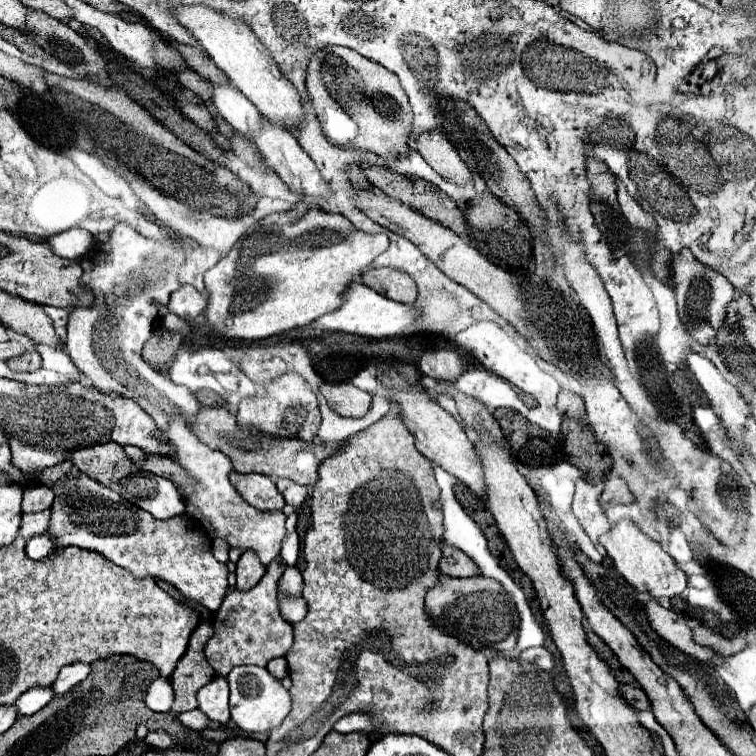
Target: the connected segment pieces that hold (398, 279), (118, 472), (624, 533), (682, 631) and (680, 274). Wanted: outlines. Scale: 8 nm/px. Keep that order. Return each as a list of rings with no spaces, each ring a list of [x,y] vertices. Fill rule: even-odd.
[[[390,267],[364,271],[362,283],[372,287],[376,293],[380,293],[392,301],[404,303],[404,305],[412,305],[418,295],[416,283],[404,271],[396,271]]]
[[[114,441],[78,449],[70,455],[70,461],[78,471],[98,471],[98,475],[114,475],[114,483],[132,473],[132,461],[124,453],[122,445]]]
[[[620,521],[600,537],[600,543],[614,561],[616,571],[636,589],[650,593],[654,599],[672,599],[686,589],[686,575],[676,567],[672,557],[650,537],[646,537],[632,521]]]
[[[650,599],[650,601],[644,603],[644,613],[646,613],[646,619],[648,619],[650,627],[662,639],[666,639],[670,645],[674,645],[676,649],[680,649],[686,655],[692,655],[692,657],[696,657],[700,661],[708,661],[708,663],[714,663],[714,661],[720,659],[710,649],[698,647],[692,641],[692,635],[690,635],[692,629],[688,627],[688,621],[686,621],[684,615],[680,615],[680,613],[676,613],[672,609],[664,609],[654,599]]]
[[[682,251],[680,259],[674,263],[674,293],[678,301],[680,321],[694,337],[700,337],[702,329],[720,329],[726,323],[726,307],[736,297],[732,283],[718,271],[698,263],[690,251]]]

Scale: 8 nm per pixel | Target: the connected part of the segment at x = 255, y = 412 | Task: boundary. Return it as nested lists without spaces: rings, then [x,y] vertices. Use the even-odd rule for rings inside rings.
[[[294,373],[278,377],[274,383],[268,385],[264,397],[246,397],[240,401],[238,413],[236,413],[238,425],[246,425],[252,429],[258,429],[264,435],[270,437],[284,437],[286,439],[302,439],[310,443],[320,427],[320,411],[318,411],[318,399],[306,385],[306,381]]]

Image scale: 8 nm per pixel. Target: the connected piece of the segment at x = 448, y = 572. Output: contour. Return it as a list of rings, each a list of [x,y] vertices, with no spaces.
[[[442,545],[442,559],[438,563],[440,575],[444,577],[474,577],[478,575],[478,569],[474,567],[474,563],[470,563],[470,559],[466,559],[466,555],[462,555],[462,551],[450,547],[450,545]]]

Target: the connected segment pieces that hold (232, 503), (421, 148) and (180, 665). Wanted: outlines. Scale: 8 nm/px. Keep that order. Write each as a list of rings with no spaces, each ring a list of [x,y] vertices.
[[[118,223],[108,233],[108,241],[96,243],[84,259],[78,259],[78,263],[84,271],[80,283],[92,291],[94,301],[90,307],[72,307],[68,315],[66,349],[72,363],[88,375],[100,391],[112,391],[136,401],[156,421],[158,431],[164,433],[162,437],[174,445],[176,461],[198,479],[192,487],[180,487],[186,503],[194,503],[194,507],[202,511],[202,519],[212,525],[216,537],[224,537],[240,551],[254,549],[258,559],[268,565],[280,553],[286,517],[282,511],[260,513],[236,493],[228,481],[232,471],[230,459],[200,443],[188,427],[200,409],[194,393],[186,387],[174,385],[168,373],[158,373],[144,363],[140,355],[152,335],[152,323],[158,317],[158,307],[168,305],[170,293],[180,287],[178,269],[184,263],[184,253],[174,245],[172,237],[156,241],[144,237],[128,223]]]
[[[430,131],[418,135],[416,149],[440,177],[456,185],[468,185],[474,181],[474,173],[468,169],[454,145],[442,133]]]
[[[202,621],[190,635],[186,653],[176,663],[176,669],[170,675],[170,683],[174,689],[172,713],[186,713],[198,707],[196,693],[200,687],[214,679],[214,669],[208,665],[204,657],[206,641],[214,635],[214,627],[210,621]]]

